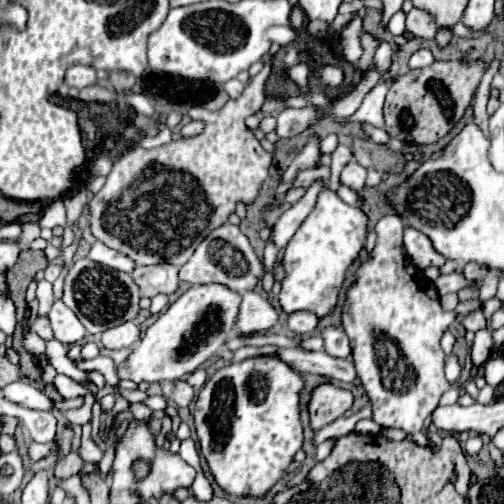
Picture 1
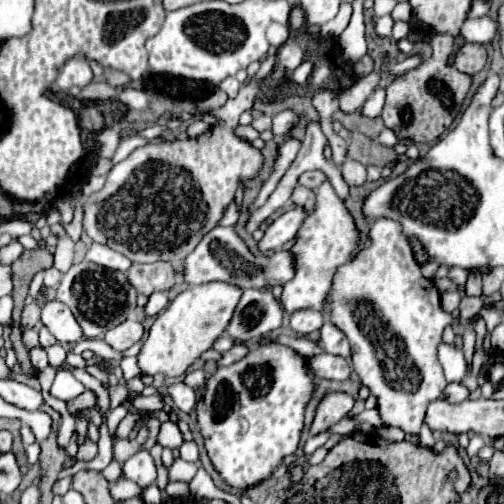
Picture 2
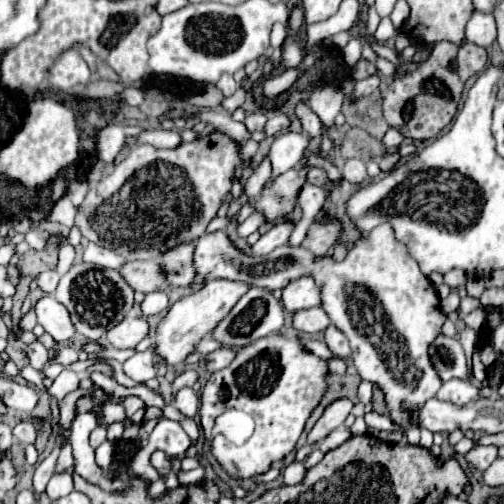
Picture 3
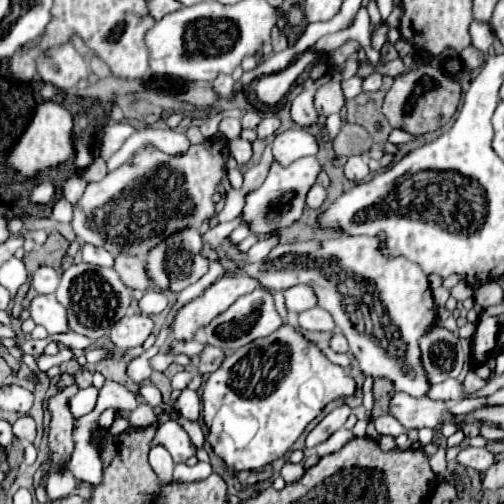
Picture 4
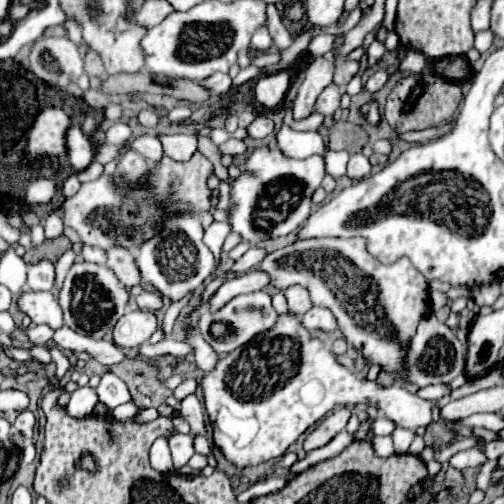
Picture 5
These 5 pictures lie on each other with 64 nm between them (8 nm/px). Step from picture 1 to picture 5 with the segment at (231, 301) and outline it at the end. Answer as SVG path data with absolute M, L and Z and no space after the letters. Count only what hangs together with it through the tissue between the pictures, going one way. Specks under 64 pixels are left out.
M254 268L254 270L250 270L250 272L242 274L242 276L236 276L236 278L226 280L226 282L218 288L216 296L212 296L210 308L212 308L212 310L222 308L228 300L232 300L232 298L238 296L238 294L256 292L256 290L262 290L262 288L266 288L266 286L270 286L270 284L272 284L270 274Z

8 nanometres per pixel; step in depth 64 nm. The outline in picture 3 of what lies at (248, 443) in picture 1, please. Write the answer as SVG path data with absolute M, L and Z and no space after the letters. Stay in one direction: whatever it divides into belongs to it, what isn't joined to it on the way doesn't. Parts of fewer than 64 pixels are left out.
M284 334L240 348L226 368L208 378L200 396L202 432L220 466L234 478L252 478L292 452L306 420L330 388L330 376L326 360Z

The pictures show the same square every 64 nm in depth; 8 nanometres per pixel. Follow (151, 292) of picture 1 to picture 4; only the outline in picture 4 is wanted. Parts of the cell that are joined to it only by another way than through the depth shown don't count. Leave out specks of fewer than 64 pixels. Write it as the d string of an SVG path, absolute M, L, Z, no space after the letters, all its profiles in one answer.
M118 254L114 258L114 270L120 274L120 280L128 288L138 288L138 290L150 288L148 274L144 272L144 260L140 256L124 256L124 254Z

